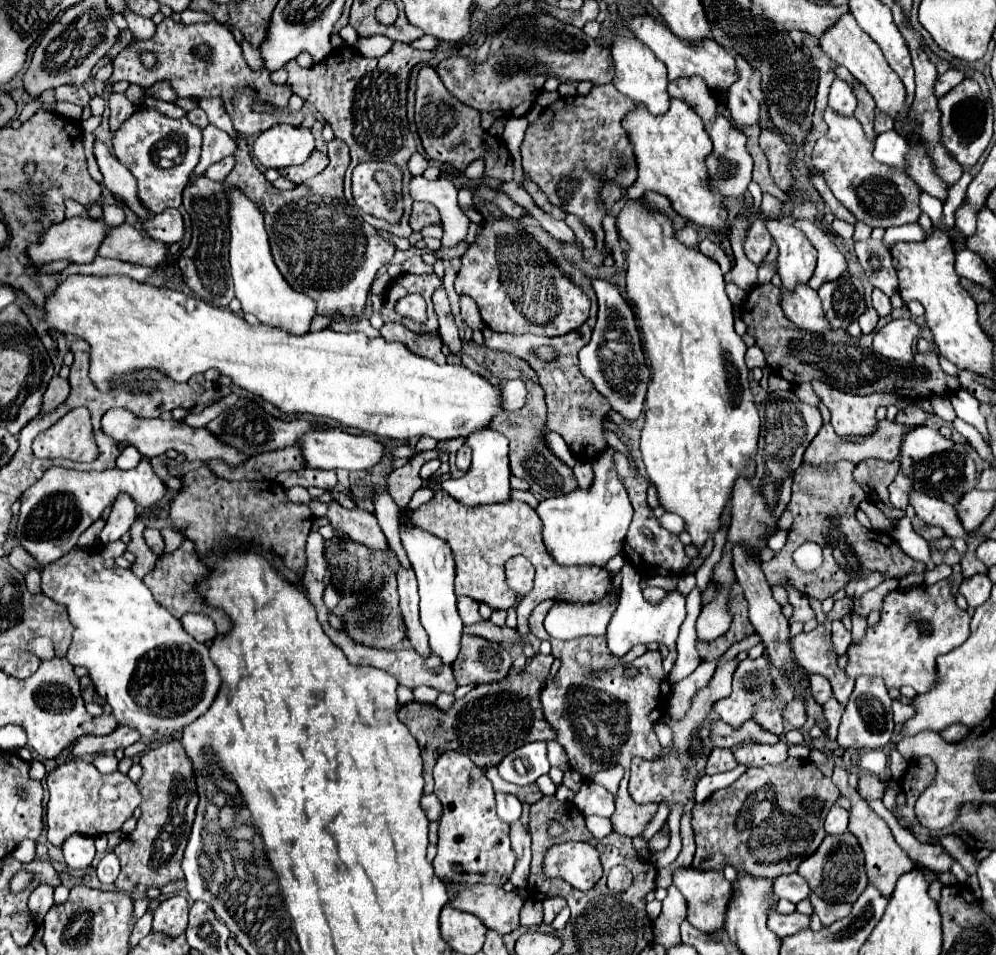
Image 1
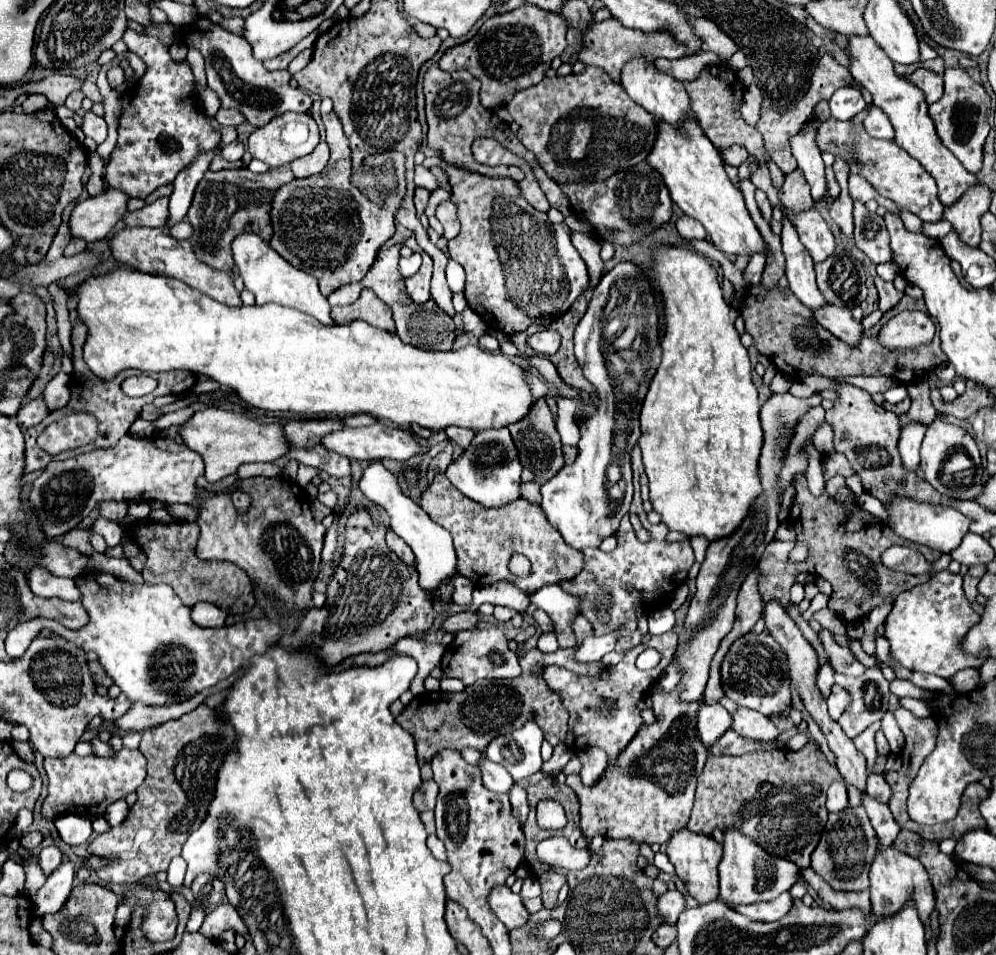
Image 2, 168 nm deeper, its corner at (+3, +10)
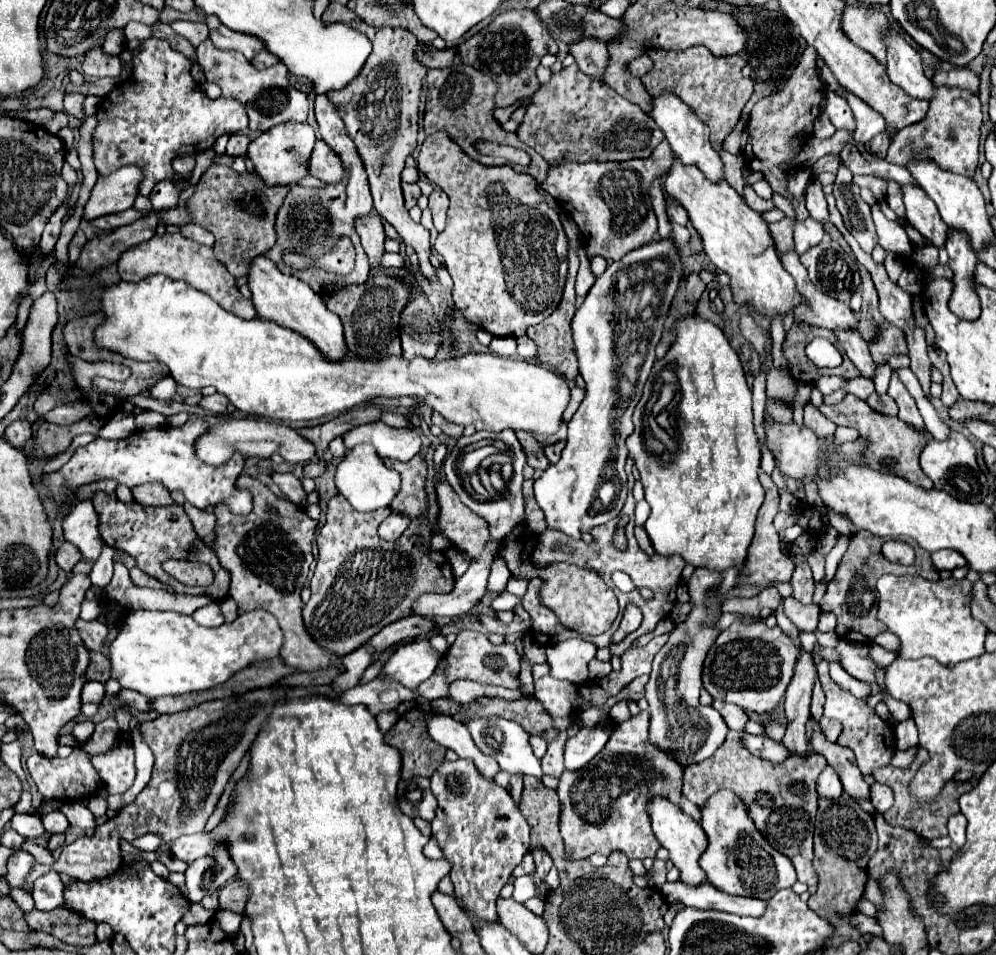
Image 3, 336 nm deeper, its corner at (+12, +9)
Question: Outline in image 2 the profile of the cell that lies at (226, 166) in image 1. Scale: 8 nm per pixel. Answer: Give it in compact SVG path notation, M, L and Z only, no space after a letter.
M233 141L233 143L229 143L227 147L223 147L221 153L223 153L223 157L225 157L227 161L239 161L239 159L245 155L245 145L243 145L241 141Z

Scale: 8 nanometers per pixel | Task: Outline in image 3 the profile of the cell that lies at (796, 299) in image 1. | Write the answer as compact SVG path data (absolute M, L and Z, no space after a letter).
M834 330L838 344L844 348L846 356L854 362L854 366L862 372L864 378L872 378L876 364L868 352L866 340L860 336L858 330Z

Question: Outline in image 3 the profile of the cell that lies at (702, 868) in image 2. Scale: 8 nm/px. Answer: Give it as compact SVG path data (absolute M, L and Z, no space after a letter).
M666 798L652 800L648 804L648 812L652 816L652 830L658 838L658 842L662 844L662 848L666 848L670 852L670 860L680 870L680 882L688 884L688 886L700 886L700 882L706 880L706 874L698 864L700 854L704 854L704 850L706 850L706 834L704 834L702 826L698 822L694 822L690 816L686 816L678 806L670 804Z

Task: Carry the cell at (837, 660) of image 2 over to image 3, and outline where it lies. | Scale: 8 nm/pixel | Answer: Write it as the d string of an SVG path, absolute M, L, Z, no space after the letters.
M840 642L836 646L836 652L840 656L840 662L842 662L842 668L854 676L856 680L862 680L862 682L868 682L872 684L876 678L874 678L874 670L878 668L870 654L868 654L868 648L864 644L856 644L856 642Z

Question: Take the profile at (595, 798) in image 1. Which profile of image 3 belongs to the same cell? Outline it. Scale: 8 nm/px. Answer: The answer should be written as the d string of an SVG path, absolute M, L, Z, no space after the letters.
M598 726L580 728L576 736L566 740L566 750L564 750L566 768L572 772L580 770L604 748L606 742L608 742L608 734Z

